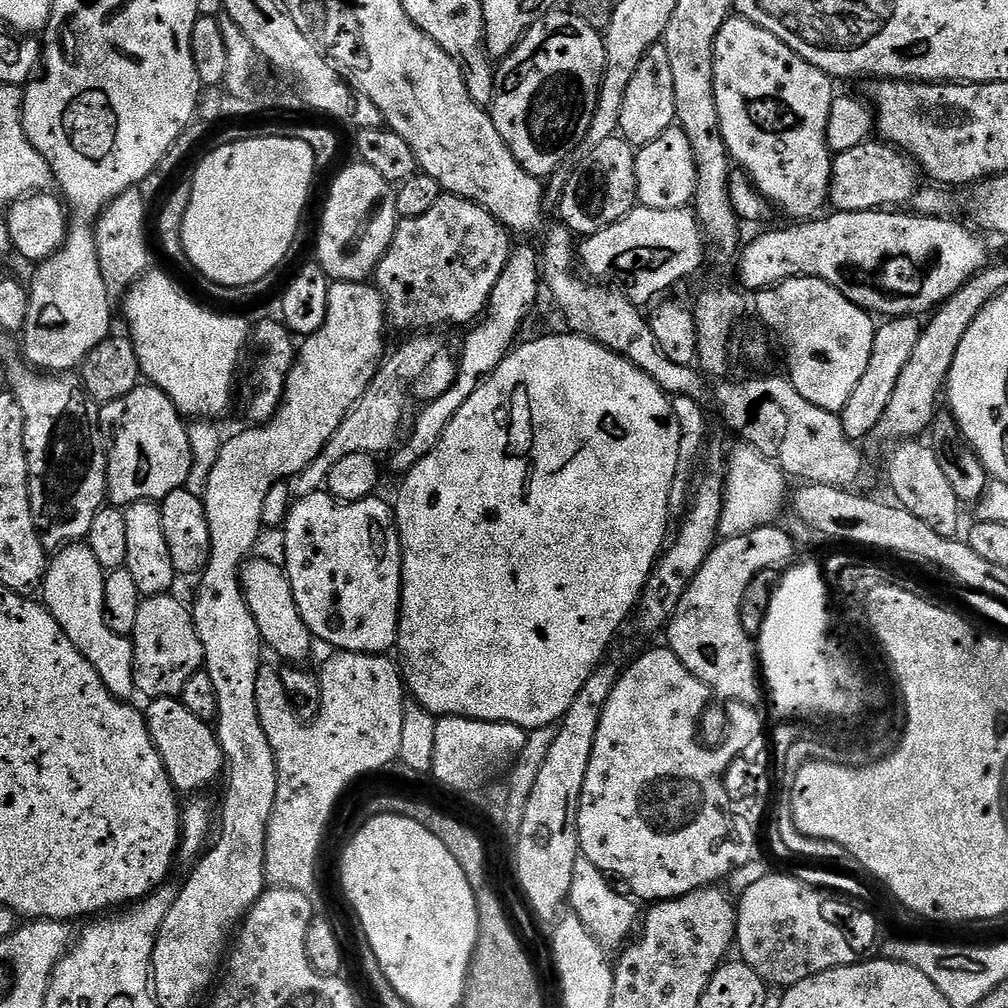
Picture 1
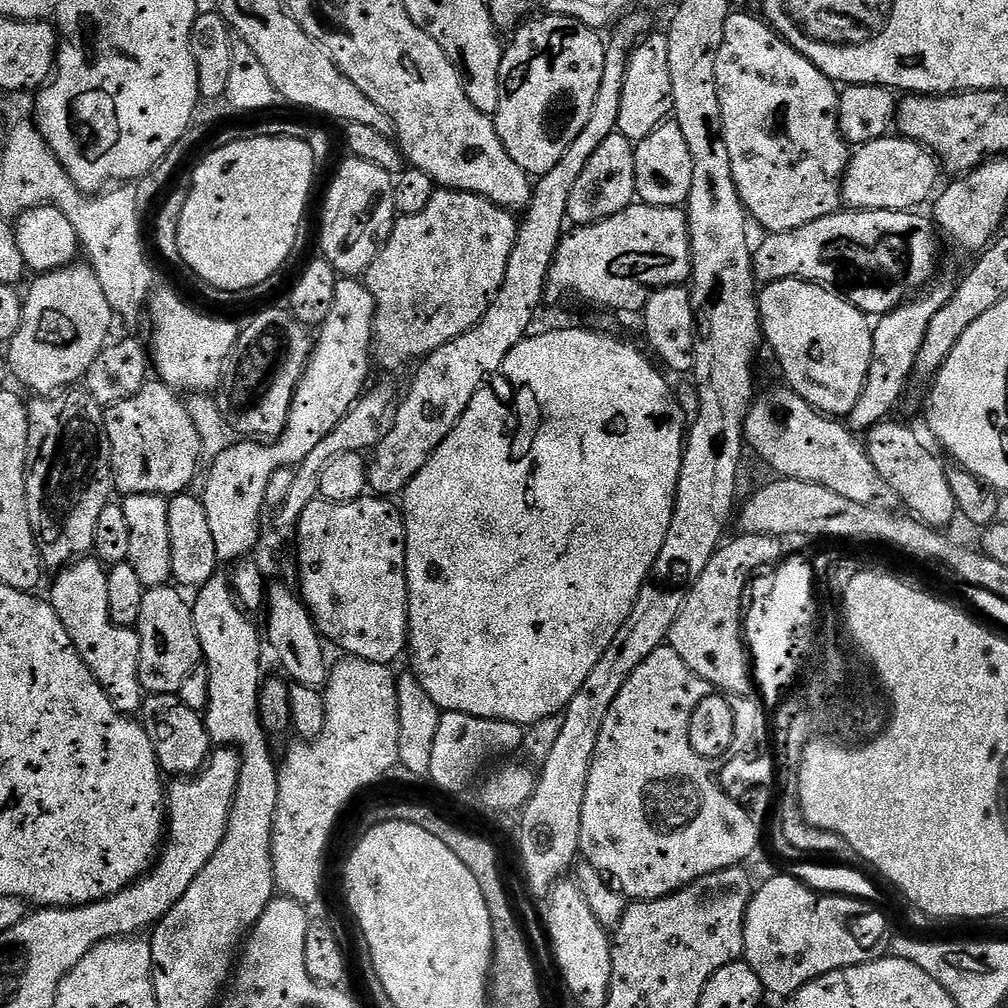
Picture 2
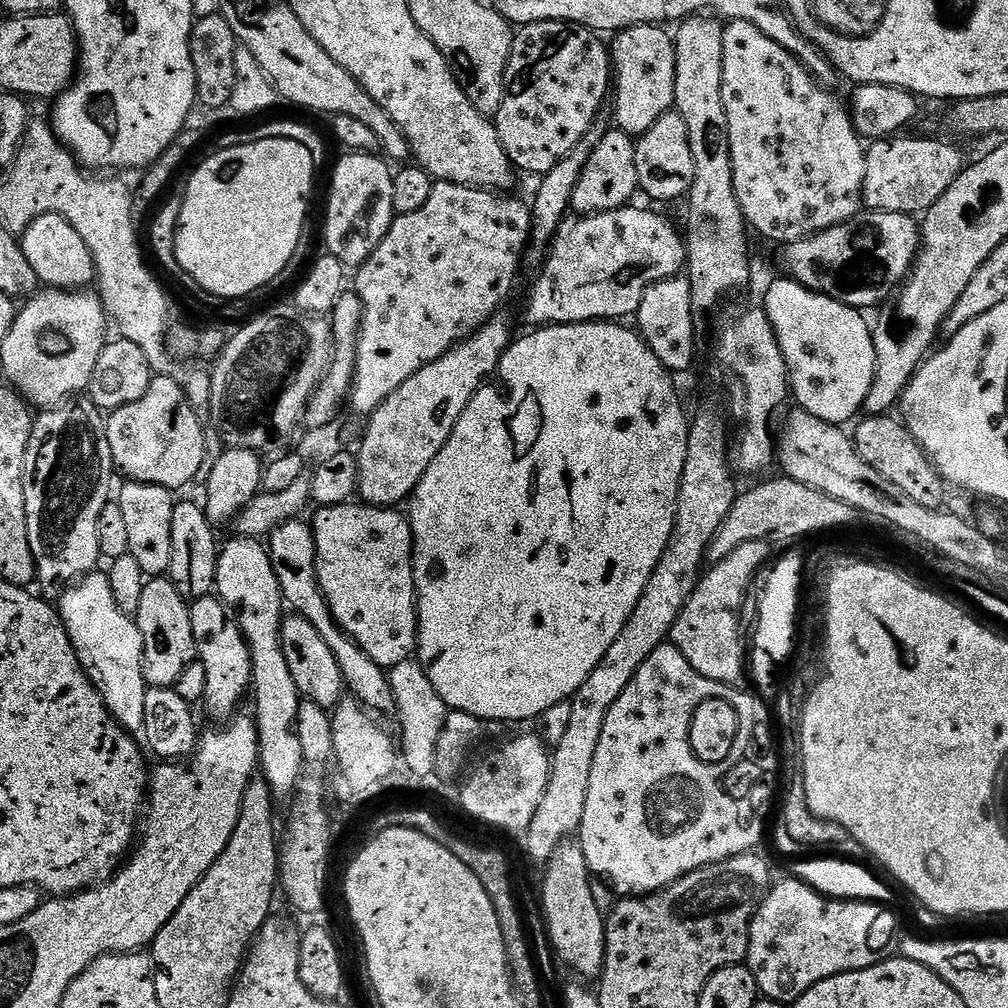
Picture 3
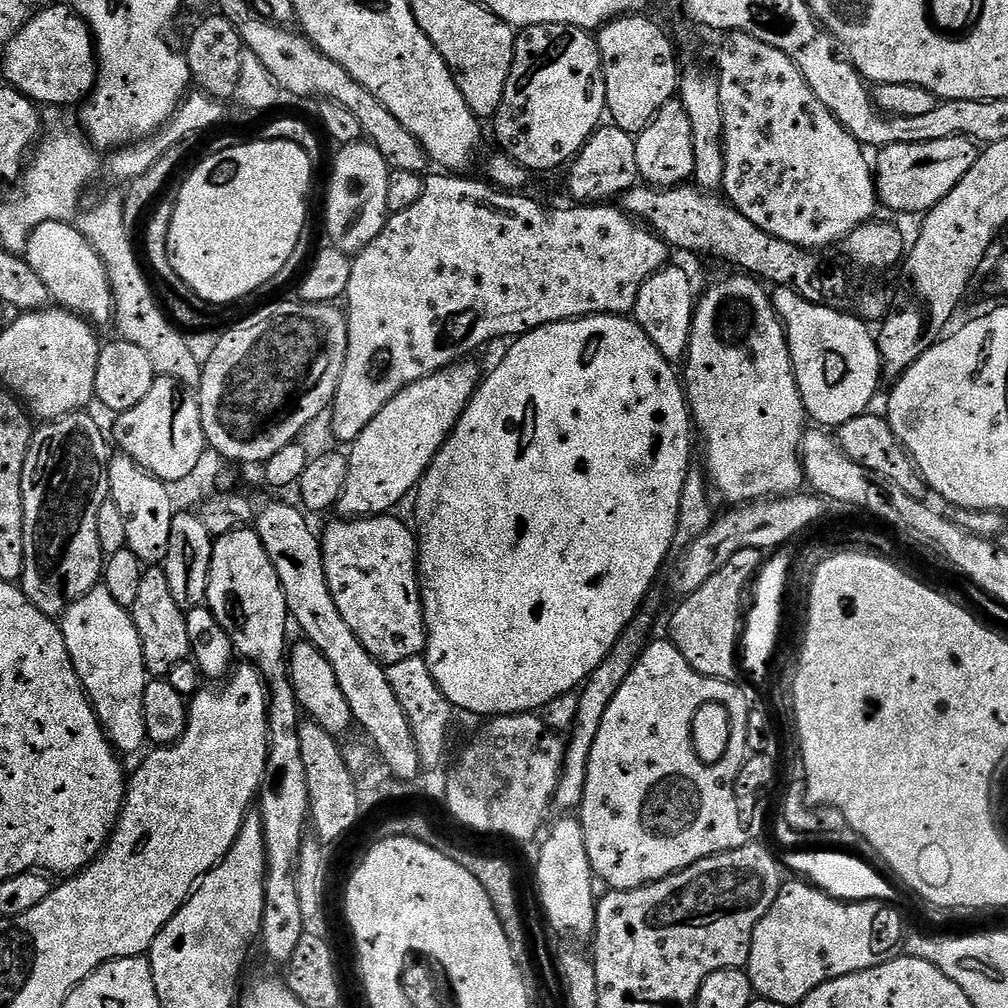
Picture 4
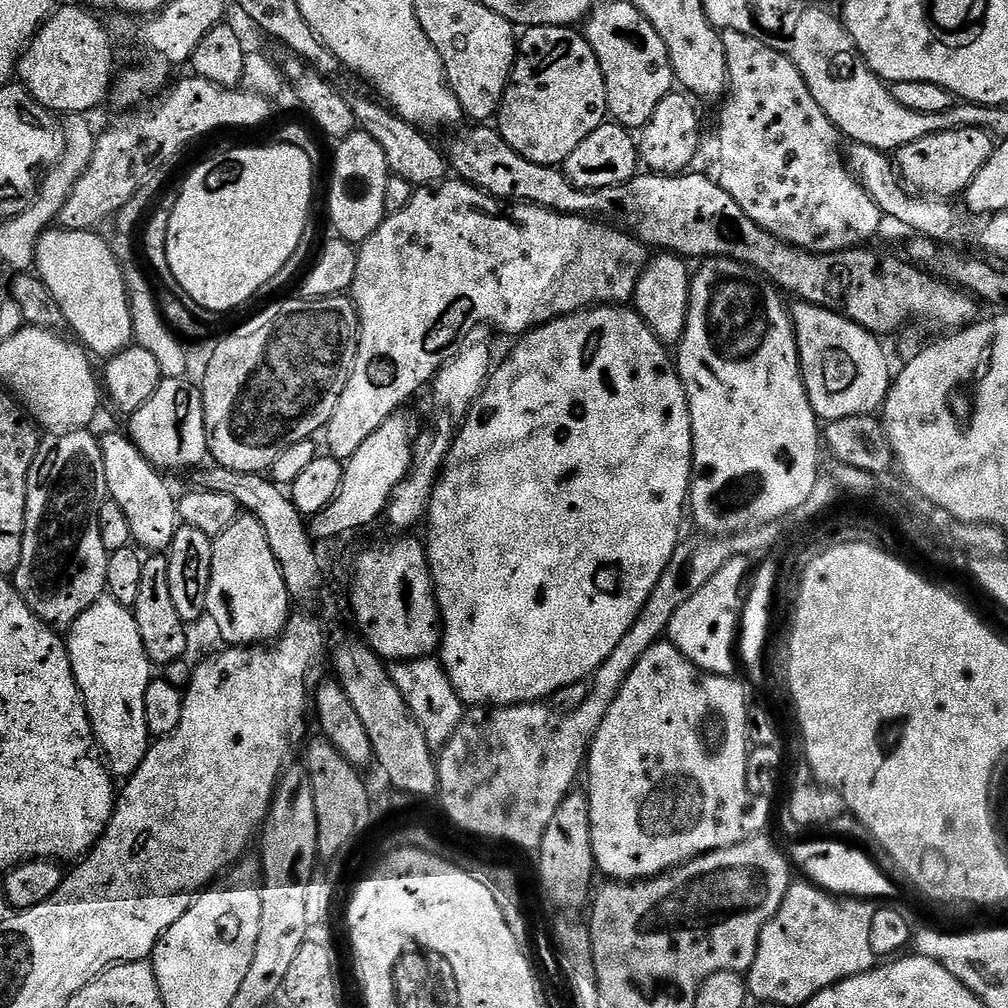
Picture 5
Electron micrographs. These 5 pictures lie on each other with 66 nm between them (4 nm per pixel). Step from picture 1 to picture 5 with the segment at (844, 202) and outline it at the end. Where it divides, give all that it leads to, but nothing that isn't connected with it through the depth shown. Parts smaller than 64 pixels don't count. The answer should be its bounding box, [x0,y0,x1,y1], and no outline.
[894,128,994,198]

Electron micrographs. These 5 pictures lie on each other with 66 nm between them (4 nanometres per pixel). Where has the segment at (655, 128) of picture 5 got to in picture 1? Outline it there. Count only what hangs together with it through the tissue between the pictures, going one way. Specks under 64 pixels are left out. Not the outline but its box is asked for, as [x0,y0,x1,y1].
[636,126,696,210]

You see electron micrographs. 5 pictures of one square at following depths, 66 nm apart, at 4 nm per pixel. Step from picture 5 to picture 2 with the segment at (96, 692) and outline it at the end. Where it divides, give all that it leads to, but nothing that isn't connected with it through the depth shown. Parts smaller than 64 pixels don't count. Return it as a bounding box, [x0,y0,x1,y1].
[50,558,142,714]

